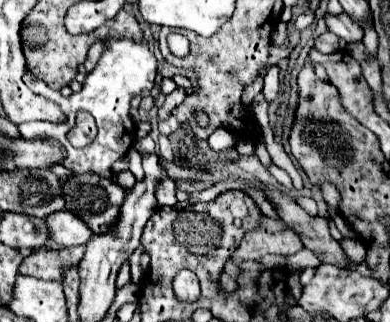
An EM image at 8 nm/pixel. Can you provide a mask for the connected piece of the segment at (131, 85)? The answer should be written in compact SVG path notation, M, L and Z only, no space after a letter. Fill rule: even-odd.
M108 39L108 49L102 53L102 59L94 67L92 73L88 73L84 87L80 93L72 93L70 97L62 97L60 91L50 89L42 79L34 77L32 73L24 75L24 83L38 95L48 97L50 101L58 103L66 115L66 121L62 123L50 123L50 121L30 121L24 125L18 125L20 133L24 139L42 139L42 135L54 135L62 147L66 147L66 159L62 159L60 165L64 165L72 173L82 173L82 171L94 171L102 177L112 177L112 163L118 161L128 153L128 149L134 145L134 121L130 117L130 101L140 95L144 89L154 87L158 63L156 57L148 49L148 41L130 41L130 39ZM76 111L88 111L96 125L98 125L98 135L96 139L86 145L84 149L76 149L68 143L66 133L74 125L74 115Z

